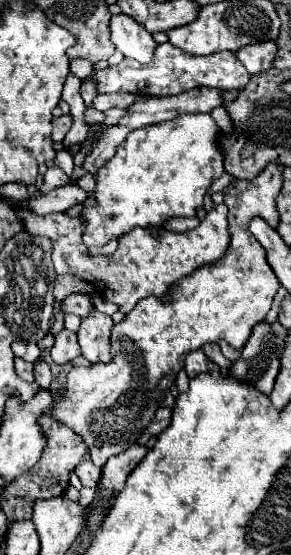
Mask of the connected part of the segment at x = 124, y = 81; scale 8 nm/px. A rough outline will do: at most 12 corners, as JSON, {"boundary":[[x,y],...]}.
{"boundary":[[160,44],[152,64],[124,58],[92,76],[98,92],[182,94],[244,88],[234,52]]}

